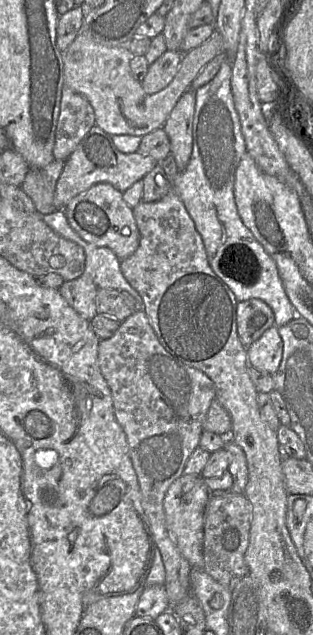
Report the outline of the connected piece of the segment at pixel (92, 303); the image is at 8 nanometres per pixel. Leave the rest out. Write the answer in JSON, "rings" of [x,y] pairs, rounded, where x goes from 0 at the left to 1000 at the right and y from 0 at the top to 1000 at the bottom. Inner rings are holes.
{"rings":[[[275,431],[236,441],[204,443],[188,458],[214,477],[268,502],[288,506],[313,494],[307,482],[313,452]]]}

